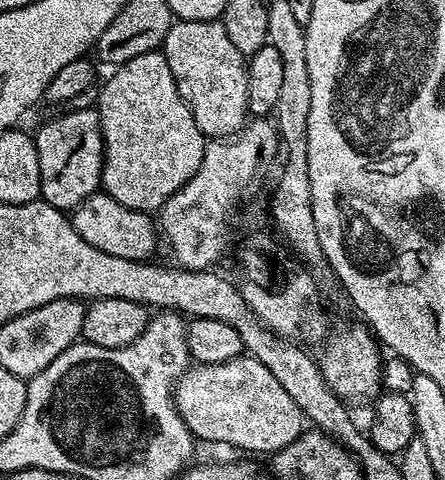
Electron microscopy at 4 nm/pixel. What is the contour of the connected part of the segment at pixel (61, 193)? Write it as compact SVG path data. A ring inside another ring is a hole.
M95 109L68 110L61 118L48 122L40 131L35 131L36 147L38 148L38 168L42 176L40 198L54 208L71 212L87 200L89 196L101 189L100 177L104 171L104 137L100 131L100 115Z

